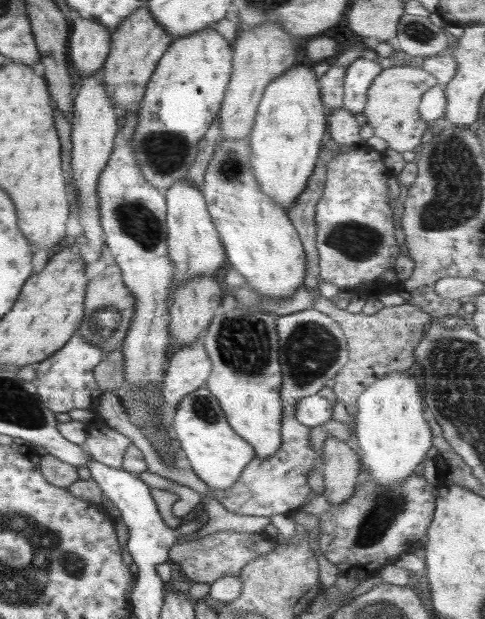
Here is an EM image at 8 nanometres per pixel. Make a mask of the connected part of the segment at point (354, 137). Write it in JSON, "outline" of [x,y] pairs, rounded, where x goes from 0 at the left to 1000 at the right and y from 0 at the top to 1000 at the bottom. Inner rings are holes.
{"outline":[[[711,173],[678,179],[674,195],[687,236],[720,241],[751,234],[753,229],[740,218],[744,202]]]}

